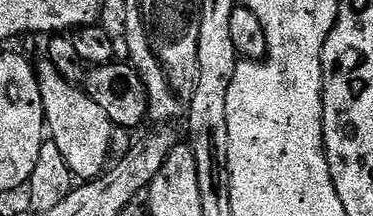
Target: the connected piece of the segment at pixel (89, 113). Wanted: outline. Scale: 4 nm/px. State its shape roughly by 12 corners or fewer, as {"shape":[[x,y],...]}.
{"shape":[[40,83],[45,130],[71,176],[107,170],[116,127],[85,90]]}

